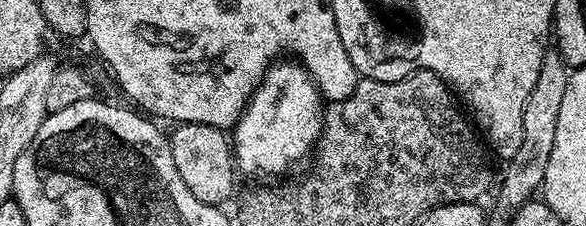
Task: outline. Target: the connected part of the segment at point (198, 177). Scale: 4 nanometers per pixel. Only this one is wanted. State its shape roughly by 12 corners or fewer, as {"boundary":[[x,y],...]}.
{"boundary":[[181,122],[168,143],[186,188],[223,207],[236,186],[223,129]]}

